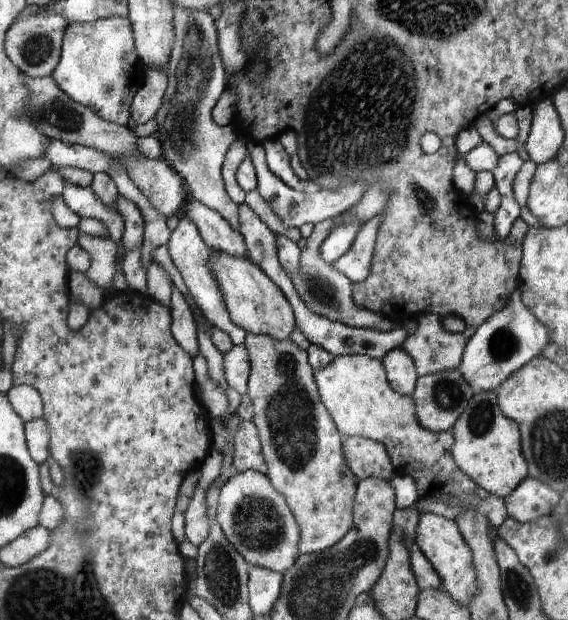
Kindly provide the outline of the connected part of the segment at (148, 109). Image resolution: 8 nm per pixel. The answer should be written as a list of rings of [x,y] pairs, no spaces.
[[[152,66],[147,68],[145,85],[137,92],[132,101],[131,115],[137,125],[143,125],[154,120],[168,86],[166,66]]]

